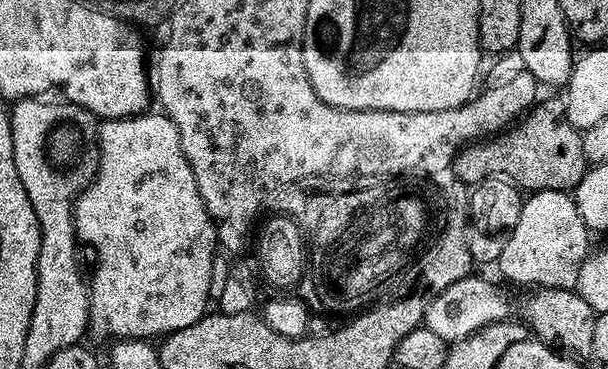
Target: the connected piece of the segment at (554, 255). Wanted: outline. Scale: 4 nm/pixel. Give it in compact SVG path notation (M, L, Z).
M536 191L523 200L521 217L517 221L501 257L497 270L511 283L520 283L523 289L578 288L581 265L587 260L589 232L574 198L565 191Z

